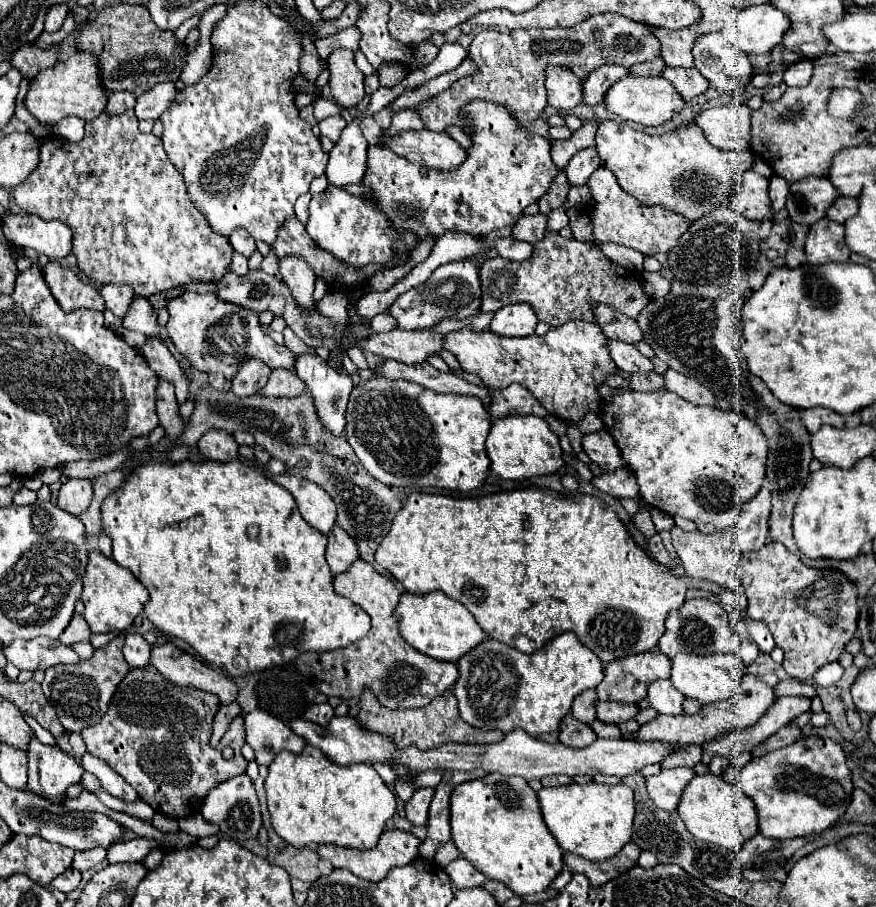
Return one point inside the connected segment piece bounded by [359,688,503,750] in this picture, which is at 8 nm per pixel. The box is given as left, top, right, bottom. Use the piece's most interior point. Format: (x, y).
(440, 722)

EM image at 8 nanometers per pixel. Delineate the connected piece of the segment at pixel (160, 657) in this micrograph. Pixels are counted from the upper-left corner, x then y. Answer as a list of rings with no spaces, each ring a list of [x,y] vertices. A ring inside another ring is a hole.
[[[167,642],[163,646],[151,648],[151,664],[173,684],[177,686],[193,686],[203,692],[211,692],[219,696],[221,704],[235,702],[237,686],[225,674],[205,666],[195,656],[185,652],[183,648]]]

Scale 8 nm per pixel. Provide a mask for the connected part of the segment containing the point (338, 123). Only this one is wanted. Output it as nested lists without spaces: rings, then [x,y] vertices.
[[[329,116],[325,120],[319,122],[319,130],[321,130],[321,136],[329,138],[331,142],[337,142],[341,130],[347,126],[347,122],[341,118],[341,116]]]

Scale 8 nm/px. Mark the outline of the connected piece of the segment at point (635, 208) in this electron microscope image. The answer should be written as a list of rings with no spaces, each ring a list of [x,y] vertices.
[[[601,166],[587,180],[587,186],[593,196],[593,202],[589,204],[589,220],[593,226],[595,242],[599,242],[599,244],[605,244],[605,242],[621,244],[621,246],[641,252],[643,256],[669,254],[677,246],[679,238],[691,226],[691,222],[685,216],[679,216],[675,210],[669,210],[663,206],[643,206],[637,198],[629,196],[617,184],[615,174],[605,166]]]

